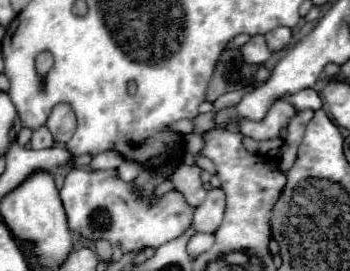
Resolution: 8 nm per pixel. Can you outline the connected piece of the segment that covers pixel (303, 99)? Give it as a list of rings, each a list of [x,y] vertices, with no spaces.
[[[302,89],[302,91],[294,93],[294,95],[286,95],[284,99],[288,103],[292,103],[296,111],[306,111],[306,109],[316,111],[316,109],[322,107],[322,101],[320,101],[320,97],[318,97],[318,93],[314,89]]]

